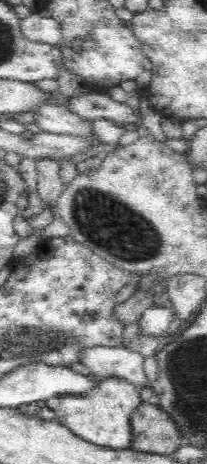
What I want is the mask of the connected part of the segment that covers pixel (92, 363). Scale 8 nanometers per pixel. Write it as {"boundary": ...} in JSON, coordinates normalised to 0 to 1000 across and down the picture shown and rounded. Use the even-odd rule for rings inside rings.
{"boundary":[[[454,746],[391,756],[382,780],[464,813],[570,813],[671,836],[715,830],[691,793],[700,774],[599,746]]]}

